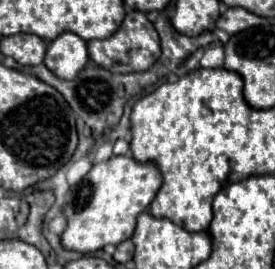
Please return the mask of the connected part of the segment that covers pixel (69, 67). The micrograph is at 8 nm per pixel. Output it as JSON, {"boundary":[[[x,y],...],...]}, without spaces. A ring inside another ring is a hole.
{"boundary":[[[64,32],[56,40],[52,40],[48,44],[44,58],[46,68],[64,80],[76,78],[76,74],[84,68],[86,62],[88,62],[86,42],[72,32]]]}

